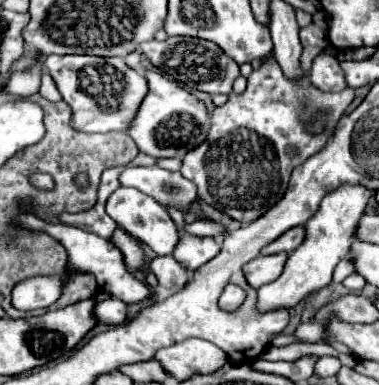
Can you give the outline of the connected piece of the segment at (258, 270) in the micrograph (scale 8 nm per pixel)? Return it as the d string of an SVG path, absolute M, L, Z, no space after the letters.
M274 254L274 256L256 256L250 264L244 266L244 276L252 288L260 288L268 282L274 282L278 274L282 274L286 254Z

